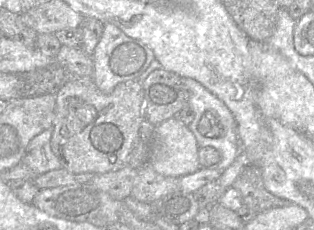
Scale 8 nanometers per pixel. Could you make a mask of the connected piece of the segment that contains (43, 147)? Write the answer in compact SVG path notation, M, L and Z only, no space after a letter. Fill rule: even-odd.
M53 128L35 136L28 144L21 163L29 167L36 176L62 168L51 148Z

